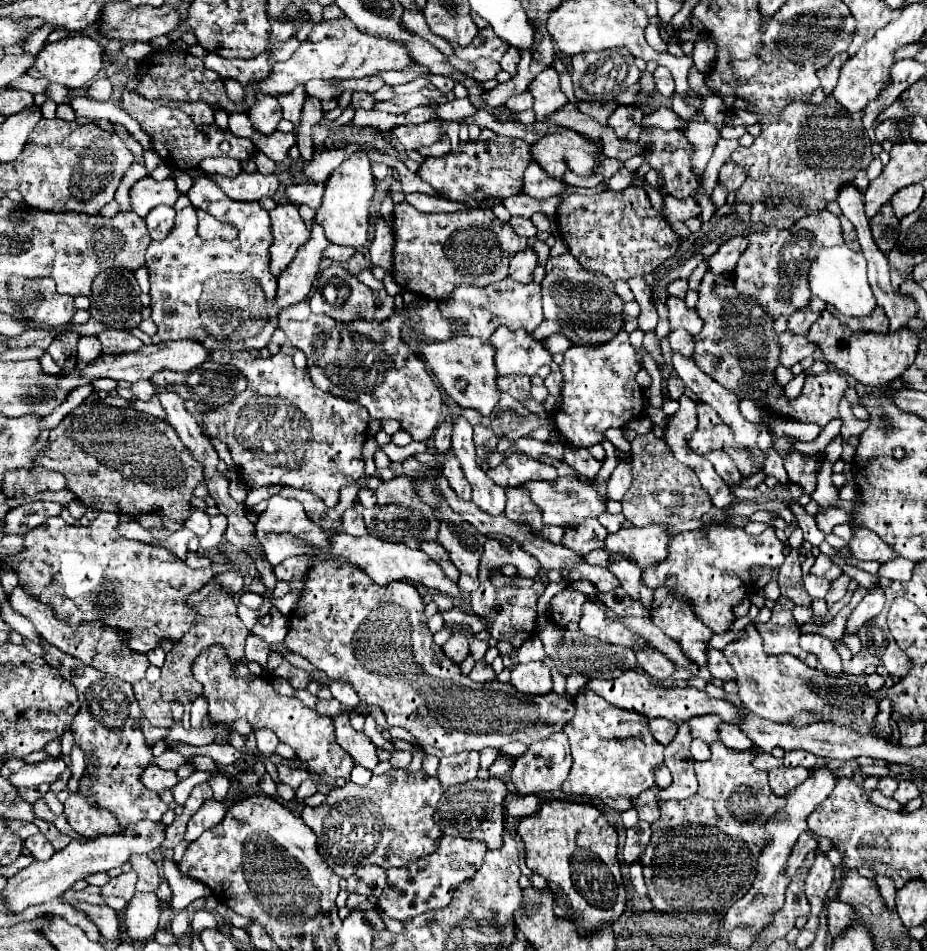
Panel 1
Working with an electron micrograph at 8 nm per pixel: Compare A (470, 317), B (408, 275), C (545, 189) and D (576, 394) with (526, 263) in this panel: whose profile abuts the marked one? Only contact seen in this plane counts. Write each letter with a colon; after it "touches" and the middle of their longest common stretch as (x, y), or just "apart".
A: touches (518, 281)
B: touches (511, 258)
C: apart
D: apart

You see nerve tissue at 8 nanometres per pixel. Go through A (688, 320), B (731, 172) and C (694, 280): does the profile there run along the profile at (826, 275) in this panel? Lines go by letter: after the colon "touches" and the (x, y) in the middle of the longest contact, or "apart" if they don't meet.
A: apart
B: apart
C: apart

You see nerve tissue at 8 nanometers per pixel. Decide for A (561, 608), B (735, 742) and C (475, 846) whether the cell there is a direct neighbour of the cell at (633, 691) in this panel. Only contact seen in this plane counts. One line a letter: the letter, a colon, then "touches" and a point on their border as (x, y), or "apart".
A: apart
B: touches (729, 722)
C: apart

